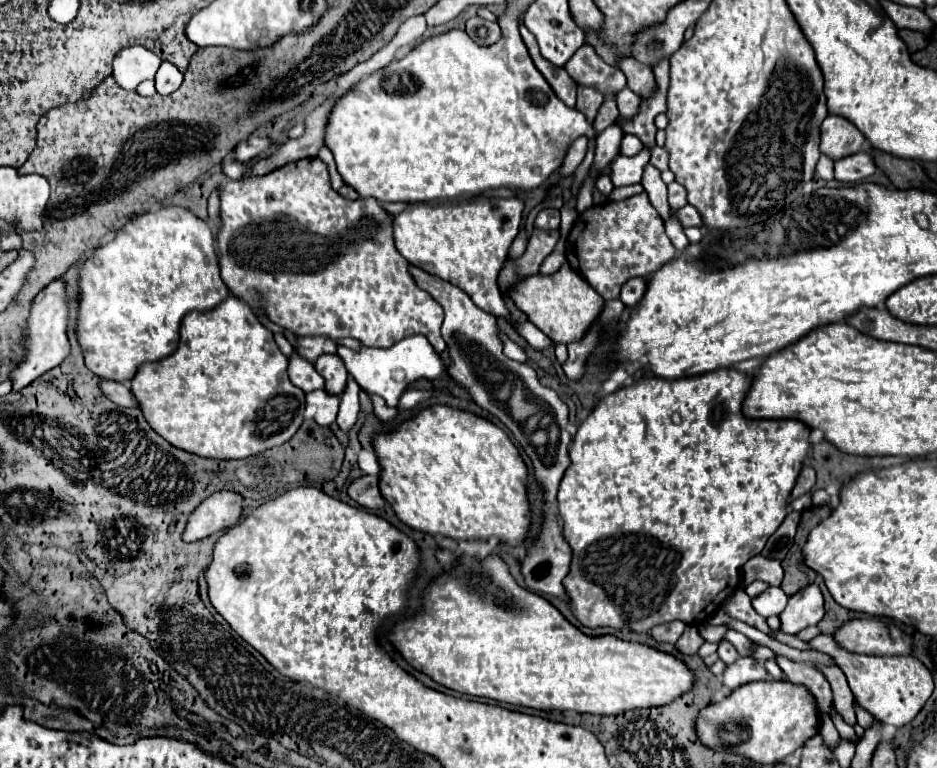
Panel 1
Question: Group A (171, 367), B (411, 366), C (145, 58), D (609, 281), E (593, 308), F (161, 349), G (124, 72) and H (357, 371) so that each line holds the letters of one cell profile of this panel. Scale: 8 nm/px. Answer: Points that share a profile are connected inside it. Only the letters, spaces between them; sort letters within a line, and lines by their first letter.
A
B H
C G
D
E
F

